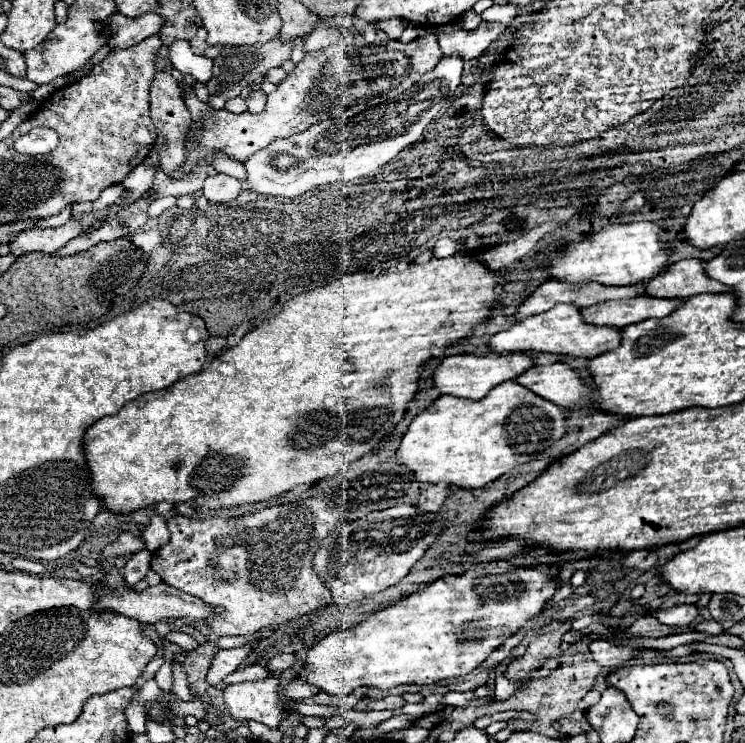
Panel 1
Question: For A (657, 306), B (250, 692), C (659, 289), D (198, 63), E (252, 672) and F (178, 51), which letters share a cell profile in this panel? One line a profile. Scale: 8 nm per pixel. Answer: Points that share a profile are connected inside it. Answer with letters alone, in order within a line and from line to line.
A
B
C
D F
E

